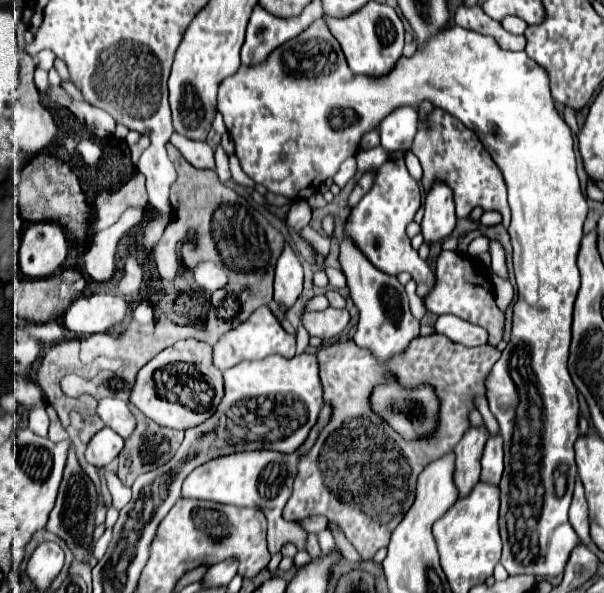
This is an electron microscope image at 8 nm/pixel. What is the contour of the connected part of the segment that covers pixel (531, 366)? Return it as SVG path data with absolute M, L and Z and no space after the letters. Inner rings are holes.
M318 19L296 39L272 51L266 63L240 67L232 77L226 77L218 89L218 111L234 139L242 171L270 193L280 193L288 199L310 199L320 185L338 171L342 161L356 155L364 133L376 129L394 109L402 105L416 107L422 101L430 101L434 107L444 109L470 127L500 167L508 187L508 203L512 209L508 233L512 241L518 295L512 307L510 341L486 377L490 411L494 413L504 439L504 475L500 481L500 563L508 575L532 573L542 577L546 575L544 557L548 539L558 525L569 523L568 511L574 477L577 477L574 441L578 437L578 391L570 379L566 361L570 349L572 307L580 289L576 255L582 241L582 223L588 213L586 197L580 191L576 173L574 139L562 115L554 109L546 71L528 59L524 51L504 51L492 37L462 27L448 27L432 39L426 39L422 49L416 49L412 57L400 57L398 65L394 65L386 77L374 79L354 75L324 19Z

